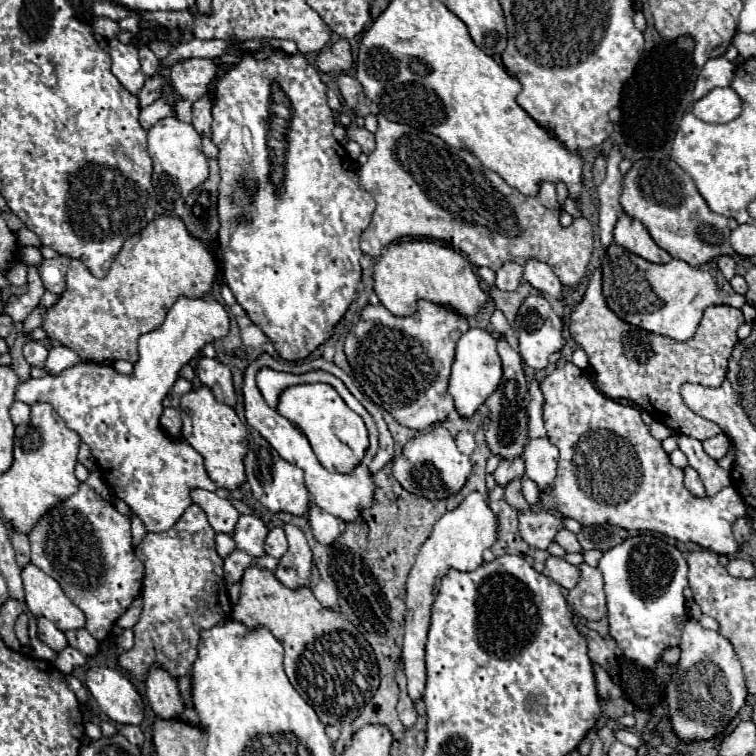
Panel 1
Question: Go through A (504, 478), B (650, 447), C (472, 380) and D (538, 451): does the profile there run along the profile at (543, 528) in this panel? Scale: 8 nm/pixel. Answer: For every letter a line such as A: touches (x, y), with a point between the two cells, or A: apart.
A: apart
B: touches (554, 512)
C: apart
D: apart

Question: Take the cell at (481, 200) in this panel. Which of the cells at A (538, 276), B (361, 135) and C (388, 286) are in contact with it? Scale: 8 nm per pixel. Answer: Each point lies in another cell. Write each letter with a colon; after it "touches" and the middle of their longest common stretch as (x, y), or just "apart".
A: touches (549, 266)
B: touches (374, 145)
C: touches (431, 239)

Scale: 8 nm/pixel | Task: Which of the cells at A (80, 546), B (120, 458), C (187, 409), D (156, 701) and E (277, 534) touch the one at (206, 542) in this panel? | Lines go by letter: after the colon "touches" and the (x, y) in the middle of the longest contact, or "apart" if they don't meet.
A: touches (143, 566)
B: touches (174, 524)
C: apart
D: touches (163, 668)
E: apart

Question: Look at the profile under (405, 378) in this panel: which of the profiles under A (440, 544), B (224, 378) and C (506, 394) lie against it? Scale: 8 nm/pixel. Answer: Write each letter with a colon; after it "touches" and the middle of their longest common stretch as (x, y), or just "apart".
A: apart
B: apart
C: apart

